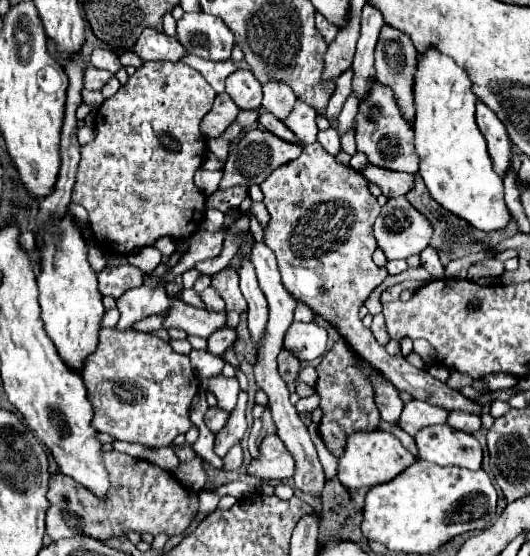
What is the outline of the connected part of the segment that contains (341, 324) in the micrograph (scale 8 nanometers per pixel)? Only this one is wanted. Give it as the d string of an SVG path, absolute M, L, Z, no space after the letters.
M311 143L303 145L303 153L297 159L275 169L259 187L263 191L263 203L271 213L265 243L277 257L285 289L297 301L303 301L311 311L329 321L331 327L347 339L355 353L359 353L359 357L371 367L383 371L399 391L407 391L415 399L447 411L471 409L471 413L481 413L479 405L463 397L459 391L449 389L427 371L415 369L403 357L391 357L375 337L371 337L371 331L357 315L371 291L387 277L387 271L377 267L371 259L377 249L373 223L381 207L369 193L365 177L353 167L337 163L337 159L319 143Z

